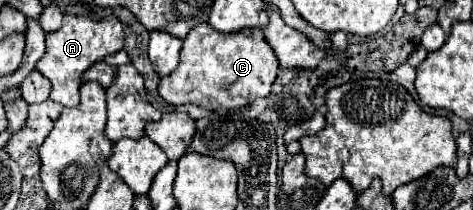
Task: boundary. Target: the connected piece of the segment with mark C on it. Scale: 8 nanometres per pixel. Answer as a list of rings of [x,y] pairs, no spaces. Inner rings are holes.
[[[209,23],[189,31],[183,41],[181,61],[173,73],[161,77],[159,95],[169,105],[197,105],[207,111],[243,109],[257,97],[267,97],[277,77],[279,65],[273,49],[265,45],[261,29],[241,29],[237,33],[219,33]],[[207,51],[207,53],[205,53]],[[205,53],[205,55],[203,55]]]

